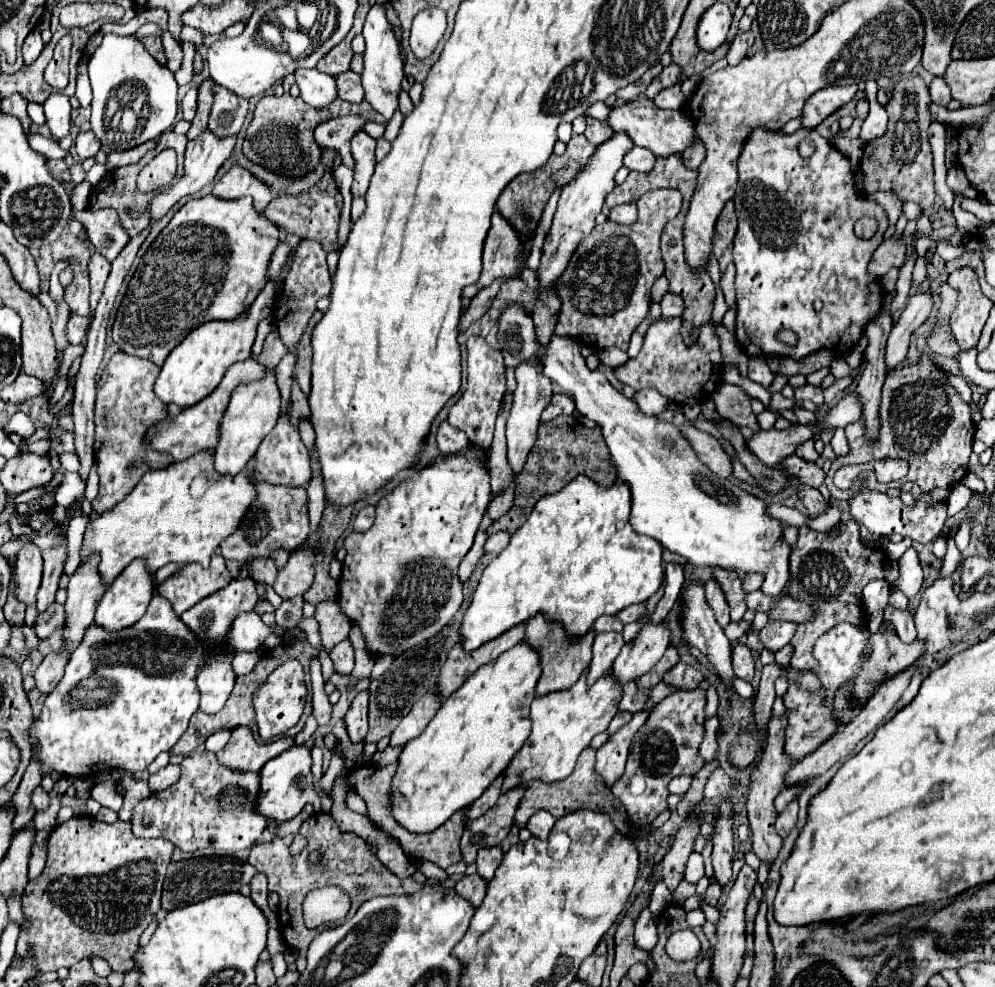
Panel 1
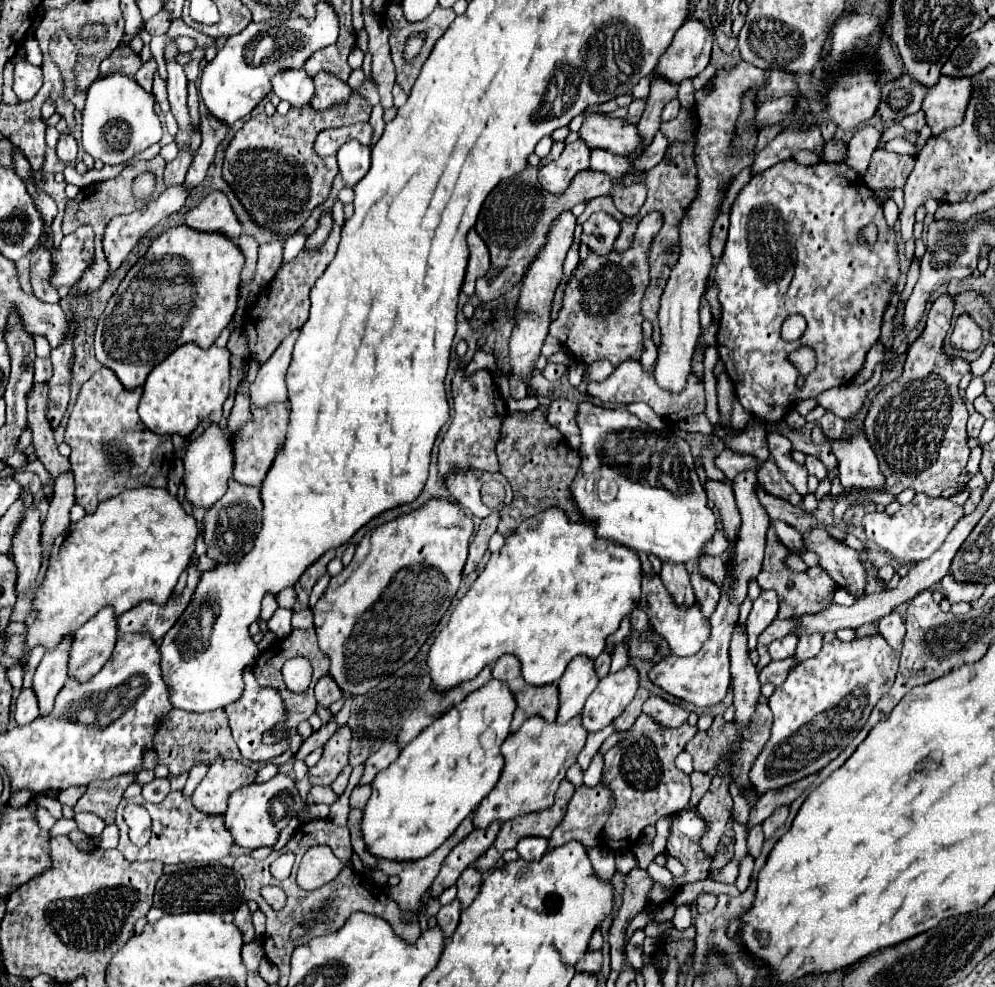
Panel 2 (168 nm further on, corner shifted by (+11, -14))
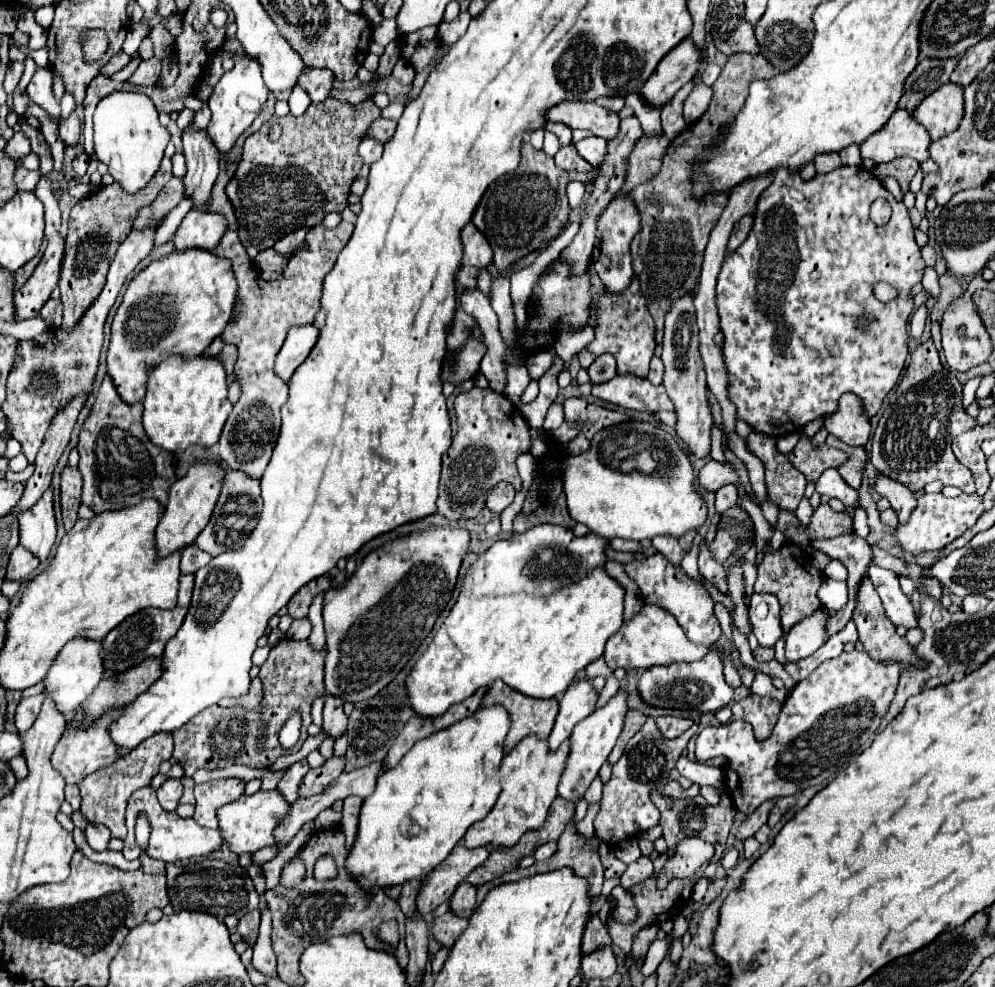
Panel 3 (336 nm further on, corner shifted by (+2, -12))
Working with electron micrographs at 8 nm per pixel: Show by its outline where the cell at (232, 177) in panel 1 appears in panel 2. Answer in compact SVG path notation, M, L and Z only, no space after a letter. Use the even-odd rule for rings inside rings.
M222 192L208 194L198 206L188 210L184 226L198 232L218 232L228 236L228 240L232 242L236 242L242 232L242 226Z

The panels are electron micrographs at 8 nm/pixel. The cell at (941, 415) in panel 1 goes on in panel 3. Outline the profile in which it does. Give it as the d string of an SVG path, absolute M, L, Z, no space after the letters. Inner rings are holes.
M929 338L913 354L901 384L893 390L871 442L873 466L905 484L909 490L921 490L925 484L939 480L943 486L957 486L963 492L975 492L971 470L957 462L951 442L955 436L973 428L971 418L963 408L963 384L955 374L941 374L945 368L937 348Z

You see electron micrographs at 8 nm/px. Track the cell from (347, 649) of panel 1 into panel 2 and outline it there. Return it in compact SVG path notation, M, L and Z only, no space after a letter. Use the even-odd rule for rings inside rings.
M328 674L316 682L314 694L316 694L318 704L324 708L330 708L338 698L342 698L340 688L336 688L336 684L332 684L332 678Z

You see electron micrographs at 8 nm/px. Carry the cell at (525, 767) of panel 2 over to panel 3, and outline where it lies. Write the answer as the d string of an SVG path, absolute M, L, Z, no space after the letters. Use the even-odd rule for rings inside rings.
M537 736L523 738L509 754L505 754L501 762L501 794L493 806L493 810L481 820L475 822L463 842L469 848L491 844L497 846L513 846L523 832L541 828L547 818L547 810L551 802L557 798L557 786L561 780L561 774L565 770L565 760L569 758L569 738L559 746L557 752L551 752L547 746L547 740L541 740Z

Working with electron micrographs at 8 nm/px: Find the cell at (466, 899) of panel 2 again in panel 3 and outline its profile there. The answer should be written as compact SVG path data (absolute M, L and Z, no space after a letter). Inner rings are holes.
M465 880L461 886L457 886L457 890L455 890L453 898L451 898L451 910L457 916L471 918L471 914L475 910L475 902L477 902L475 896L477 896L477 888Z

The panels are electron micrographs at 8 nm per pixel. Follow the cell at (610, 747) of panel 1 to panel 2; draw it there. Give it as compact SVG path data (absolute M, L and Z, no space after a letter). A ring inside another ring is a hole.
M598 784L596 788L586 788L586 786L580 786L576 790L576 794L572 796L570 804L568 804L568 810L562 818L562 822L556 826L556 832L552 832L548 844L552 848L558 848L570 840L578 840L586 850L590 848L596 848L600 846L600 832L602 832L602 826L604 822L608 820L610 816L610 810L612 810L612 794L608 792L608 788L604 788L604 784Z

